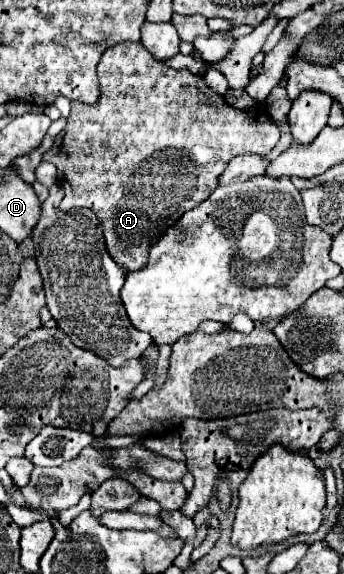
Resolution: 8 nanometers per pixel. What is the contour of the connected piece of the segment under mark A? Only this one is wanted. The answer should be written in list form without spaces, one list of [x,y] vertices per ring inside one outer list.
[[[126,40],[126,42],[120,42],[112,48],[108,48],[104,54],[102,54],[102,60],[98,64],[98,78],[100,78],[100,102],[96,102],[96,106],[88,106],[84,102],[72,102],[72,112],[68,116],[68,122],[64,126],[64,130],[56,136],[54,140],[54,146],[42,156],[46,162],[52,162],[56,168],[58,168],[58,184],[62,186],[62,190],[66,192],[60,208],[64,212],[68,212],[70,208],[90,208],[98,220],[100,220],[100,226],[104,230],[104,238],[106,238],[106,248],[108,248],[108,254],[112,256],[112,260],[124,270],[124,274],[130,274],[130,272],[136,272],[140,270],[140,266],[144,266],[148,262],[148,250],[150,246],[154,246],[158,242],[158,238],[162,238],[162,234],[172,226],[176,224],[176,220],[196,208],[200,202],[204,202],[218,186],[218,176],[224,172],[226,164],[238,156],[238,154],[268,154],[276,144],[278,144],[278,138],[280,138],[280,130],[276,124],[270,122],[270,116],[264,112],[264,108],[256,108],[256,110],[250,110],[250,112],[242,112],[242,110],[236,110],[232,108],[220,94],[212,94],[210,88],[206,86],[204,78],[200,76],[194,76],[192,72],[188,70],[174,70],[170,66],[164,66],[162,62],[156,62],[148,50],[144,50],[144,46],[140,42],[132,42],[132,40]]]

